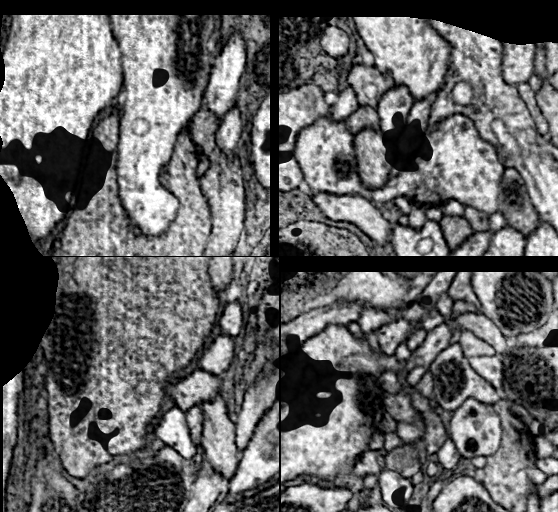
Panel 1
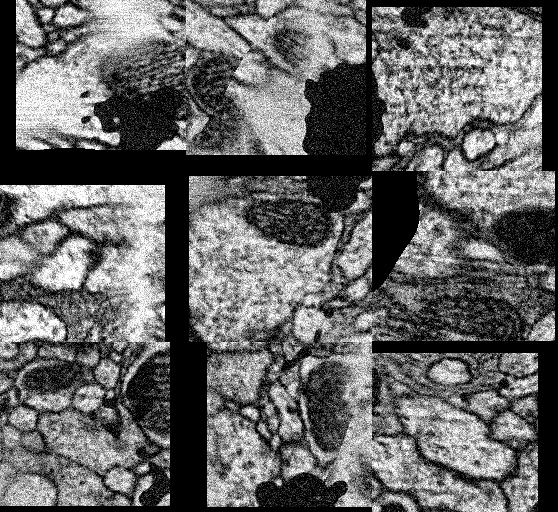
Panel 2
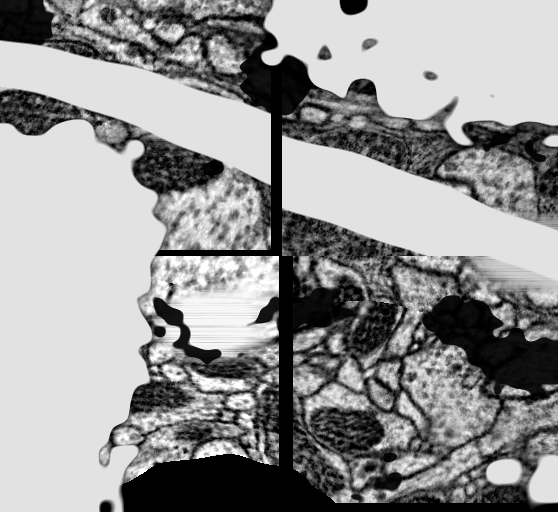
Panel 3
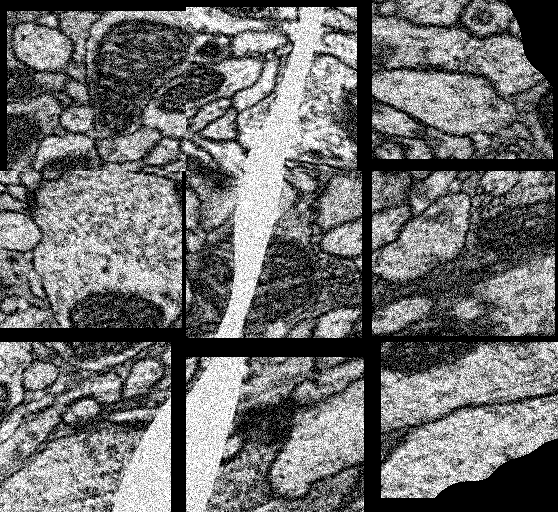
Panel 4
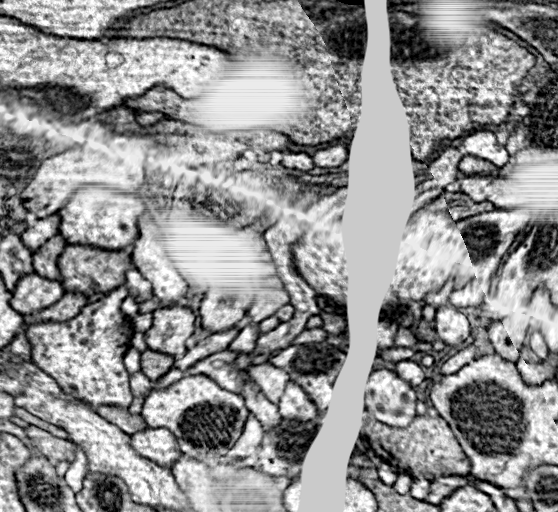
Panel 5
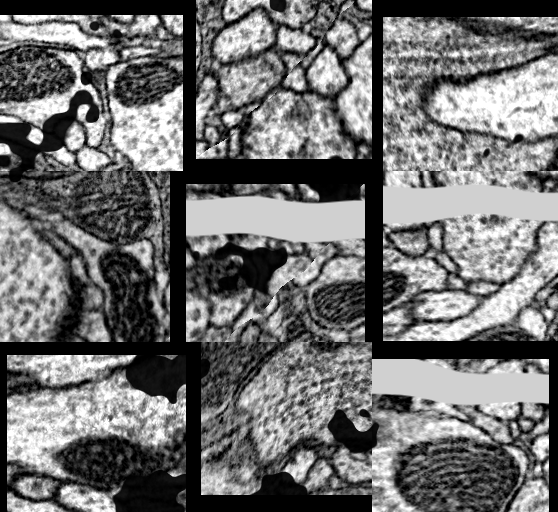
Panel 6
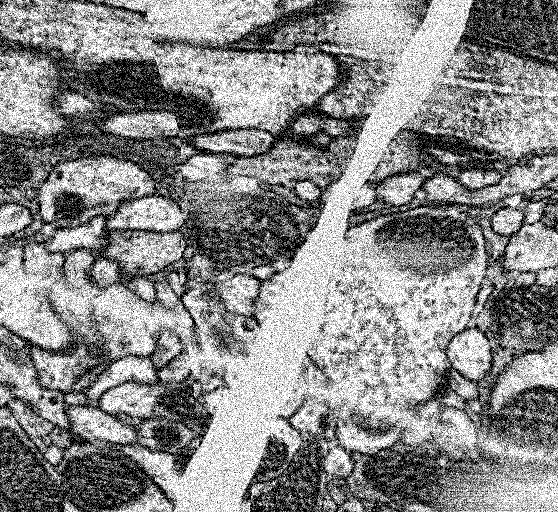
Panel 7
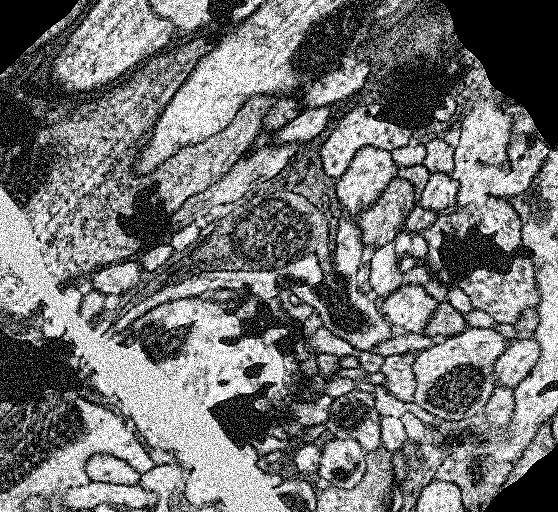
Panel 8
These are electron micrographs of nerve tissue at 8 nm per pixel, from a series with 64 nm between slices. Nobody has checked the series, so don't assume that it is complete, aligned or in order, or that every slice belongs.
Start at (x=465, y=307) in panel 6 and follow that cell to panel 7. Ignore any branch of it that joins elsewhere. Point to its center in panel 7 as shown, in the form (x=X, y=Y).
(x=88, y=423)

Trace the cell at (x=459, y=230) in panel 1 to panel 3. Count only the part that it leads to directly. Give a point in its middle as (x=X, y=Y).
(x=382, y=397)

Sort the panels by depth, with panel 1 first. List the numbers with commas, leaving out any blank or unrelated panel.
1, 5, 8, 6, 2, 3, 4, 7

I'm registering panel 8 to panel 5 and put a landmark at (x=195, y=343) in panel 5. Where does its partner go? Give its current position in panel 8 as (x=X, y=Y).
(x=398, y=335)

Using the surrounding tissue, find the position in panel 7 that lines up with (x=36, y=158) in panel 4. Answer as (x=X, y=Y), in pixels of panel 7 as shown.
(x=389, y=440)

